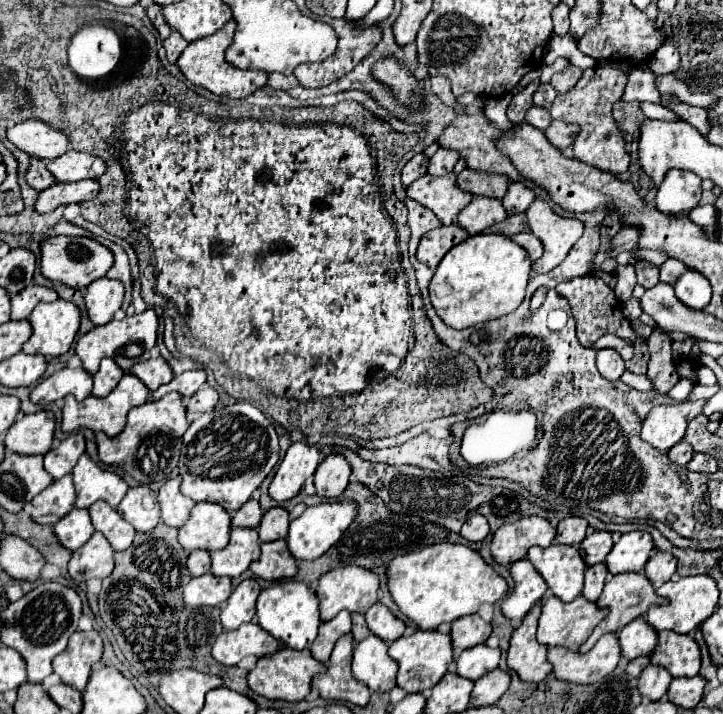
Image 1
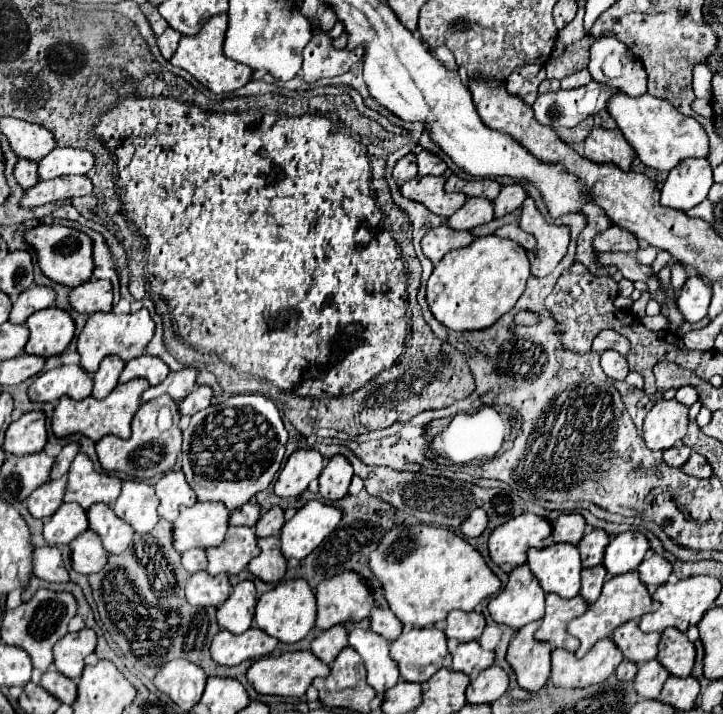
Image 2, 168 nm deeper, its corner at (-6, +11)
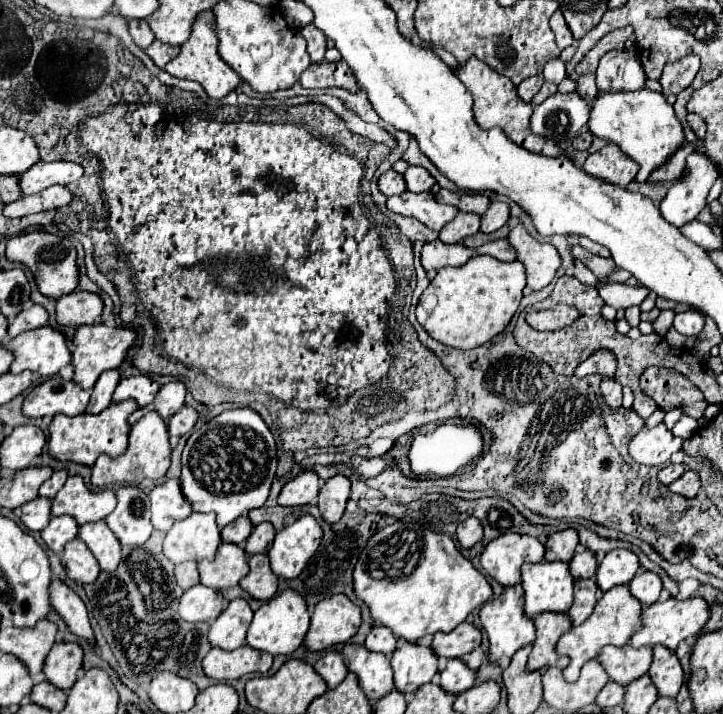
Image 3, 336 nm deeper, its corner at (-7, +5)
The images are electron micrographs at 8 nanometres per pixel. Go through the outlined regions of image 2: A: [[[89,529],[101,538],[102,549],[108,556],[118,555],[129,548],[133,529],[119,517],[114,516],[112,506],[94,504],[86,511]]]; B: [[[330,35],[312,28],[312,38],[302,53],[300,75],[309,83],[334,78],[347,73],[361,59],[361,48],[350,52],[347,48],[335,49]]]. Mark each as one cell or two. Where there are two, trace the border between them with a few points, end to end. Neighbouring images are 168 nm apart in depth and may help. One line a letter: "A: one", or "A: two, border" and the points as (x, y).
A: one
B: one

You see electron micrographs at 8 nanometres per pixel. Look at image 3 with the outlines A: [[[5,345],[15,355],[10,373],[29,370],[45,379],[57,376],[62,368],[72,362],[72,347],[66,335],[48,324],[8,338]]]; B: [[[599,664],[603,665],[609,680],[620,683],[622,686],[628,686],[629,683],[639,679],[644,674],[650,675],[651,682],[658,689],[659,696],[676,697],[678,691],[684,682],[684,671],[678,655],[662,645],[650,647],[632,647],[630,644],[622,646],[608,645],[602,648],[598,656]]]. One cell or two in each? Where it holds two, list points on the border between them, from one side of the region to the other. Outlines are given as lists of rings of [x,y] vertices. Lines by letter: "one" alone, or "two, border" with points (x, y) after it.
A: one
B: two, border (653, 647), (650, 660), (647, 673)

